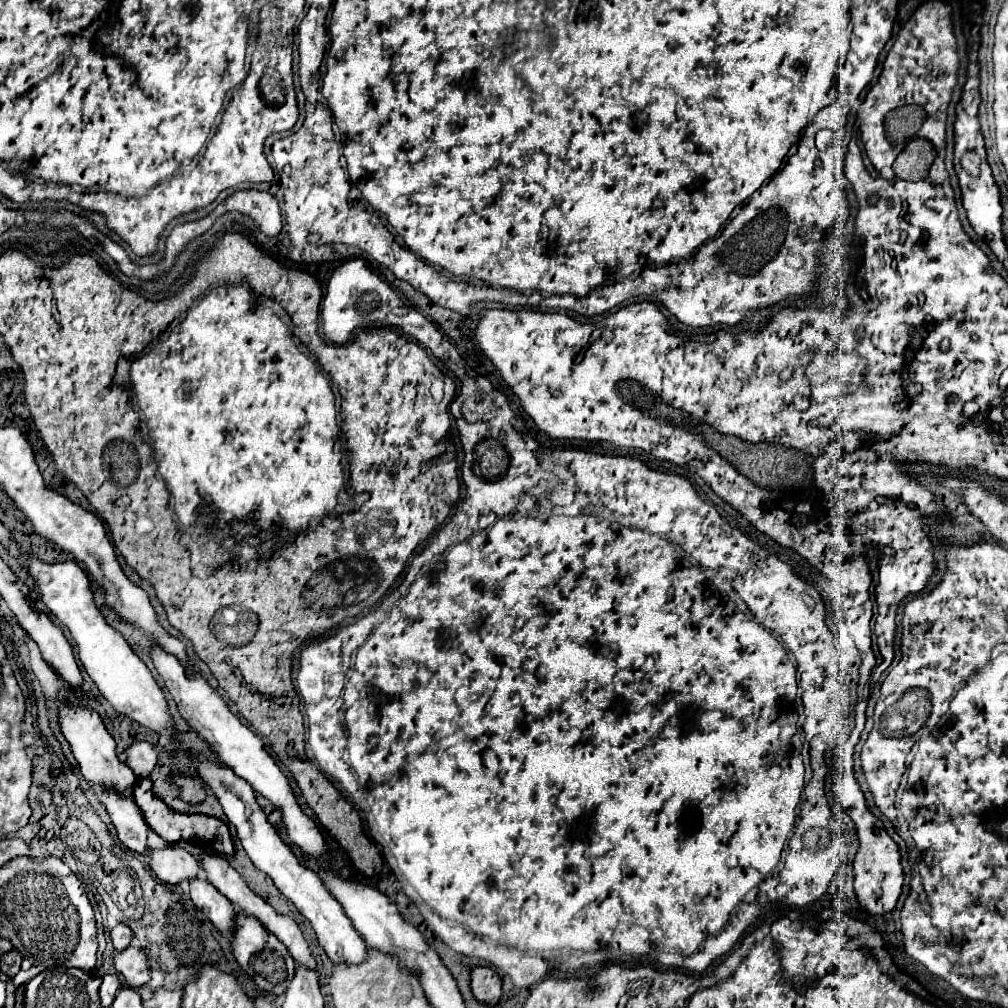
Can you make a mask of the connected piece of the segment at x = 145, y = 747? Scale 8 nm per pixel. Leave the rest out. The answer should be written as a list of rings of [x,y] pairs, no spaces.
[[[133,740],[125,750],[125,764],[135,772],[137,778],[151,776],[155,764],[157,764],[157,750],[147,740]]]

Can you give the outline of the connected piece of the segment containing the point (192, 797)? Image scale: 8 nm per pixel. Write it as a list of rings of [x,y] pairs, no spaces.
[[[177,778],[175,784],[181,786],[181,798],[185,802],[201,802],[201,800],[205,800],[205,790],[199,784],[199,780],[193,780],[193,778]]]

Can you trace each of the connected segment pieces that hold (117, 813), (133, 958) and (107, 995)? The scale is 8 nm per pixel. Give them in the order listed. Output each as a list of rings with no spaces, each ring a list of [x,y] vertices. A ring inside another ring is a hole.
[[[111,790],[105,792],[103,796],[103,804],[117,828],[117,836],[119,840],[129,848],[135,850],[143,856],[149,854],[149,846],[147,846],[147,822],[139,810],[139,806],[135,806],[131,796],[119,796]]]
[[[135,946],[125,948],[123,952],[119,952],[113,958],[113,966],[117,968],[117,972],[121,972],[125,976],[125,980],[131,988],[143,986],[151,980],[151,976],[149,976],[149,970],[151,970],[149,968],[149,956],[141,948],[135,948]]]
[[[105,974],[105,976],[103,976],[103,984],[101,984],[101,988],[99,988],[101,1006],[111,1006],[117,990],[119,990],[119,978],[117,978],[117,974]]]

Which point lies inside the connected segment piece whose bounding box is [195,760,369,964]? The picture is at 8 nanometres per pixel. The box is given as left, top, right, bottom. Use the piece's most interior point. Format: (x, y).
(335, 932)

